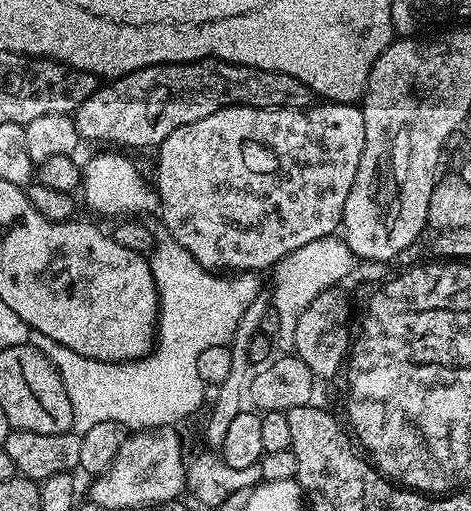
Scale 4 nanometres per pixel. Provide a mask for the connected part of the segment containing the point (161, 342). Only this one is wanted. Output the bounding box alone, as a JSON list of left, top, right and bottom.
[29,248,269,452]

